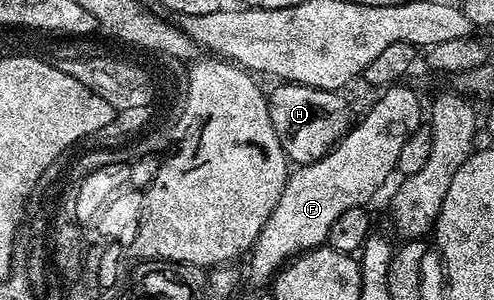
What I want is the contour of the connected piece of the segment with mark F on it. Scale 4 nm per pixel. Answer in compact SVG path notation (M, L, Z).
M406 85L387 86L379 94L383 95L375 101L374 108L359 123L357 120L324 158L303 163L289 172L284 193L280 193L280 201L276 201L276 209L272 209L272 217L268 217L264 229L260 229L260 237L248 255L250 275L256 282L269 284L280 268L285 267L294 256L310 251L313 247L323 246L328 237L328 229L332 229L336 217L340 217L344 209L369 204L369 199L385 185L386 178L390 174L392 176L395 174L400 148L403 147L404 141L408 141L408 137L416 133L416 129L424 123L424 103L422 107L417 93L412 88L402 86Z

